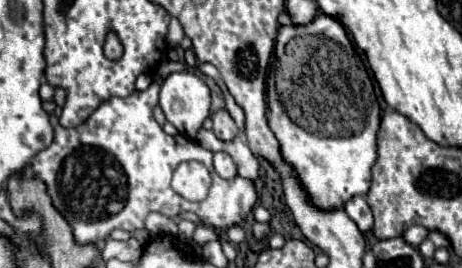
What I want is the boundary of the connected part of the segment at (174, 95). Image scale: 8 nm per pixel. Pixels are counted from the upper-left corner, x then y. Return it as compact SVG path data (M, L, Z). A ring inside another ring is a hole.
M187 71L171 73L161 83L159 107L181 135L195 139L203 121L209 117L211 95L197 75Z

